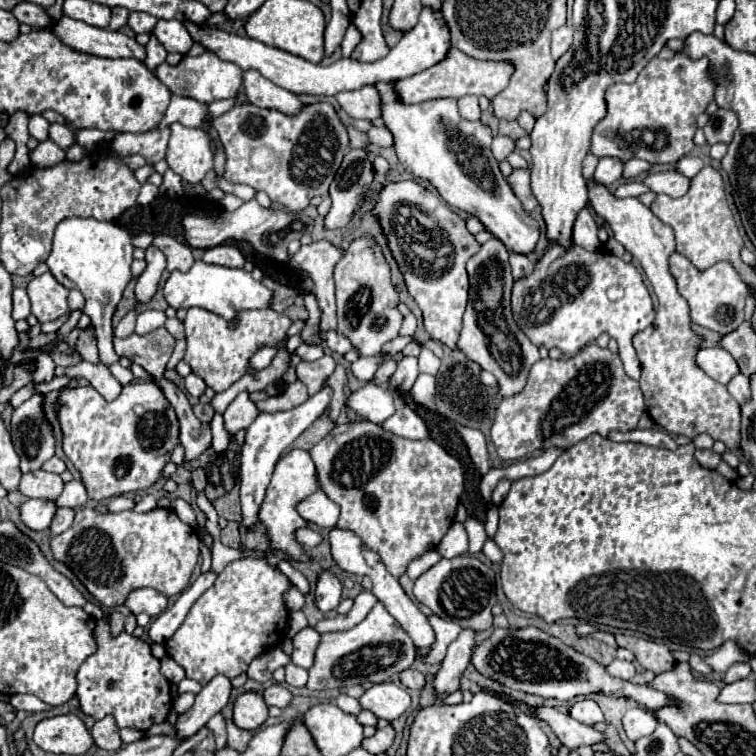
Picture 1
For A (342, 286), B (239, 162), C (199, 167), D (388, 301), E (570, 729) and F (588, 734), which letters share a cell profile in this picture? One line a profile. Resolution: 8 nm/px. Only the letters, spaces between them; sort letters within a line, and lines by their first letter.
A D
B
C
E F

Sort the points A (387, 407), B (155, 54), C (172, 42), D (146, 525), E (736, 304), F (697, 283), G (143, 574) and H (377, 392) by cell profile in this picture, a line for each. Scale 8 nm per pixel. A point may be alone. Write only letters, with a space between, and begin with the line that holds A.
A H
B
C
D G
E F

